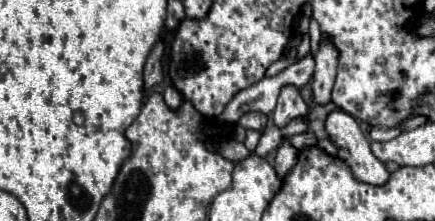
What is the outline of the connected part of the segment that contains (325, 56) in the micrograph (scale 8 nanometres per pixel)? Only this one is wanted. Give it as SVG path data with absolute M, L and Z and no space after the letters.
M323 36L319 42L319 50L315 54L315 74L313 74L313 96L315 104L327 104L331 100L331 88L337 74L337 58L339 50L331 42L331 38Z

